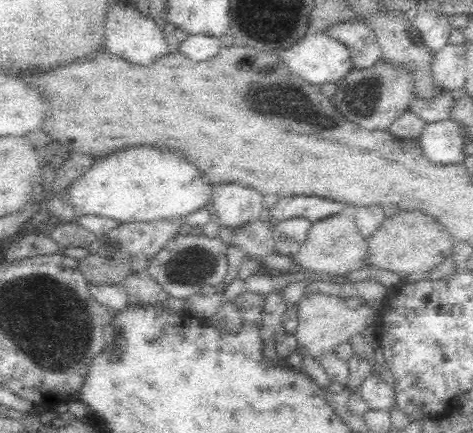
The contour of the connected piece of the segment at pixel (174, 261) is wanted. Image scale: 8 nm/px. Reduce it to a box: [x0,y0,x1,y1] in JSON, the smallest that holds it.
[147,234,228,298]

